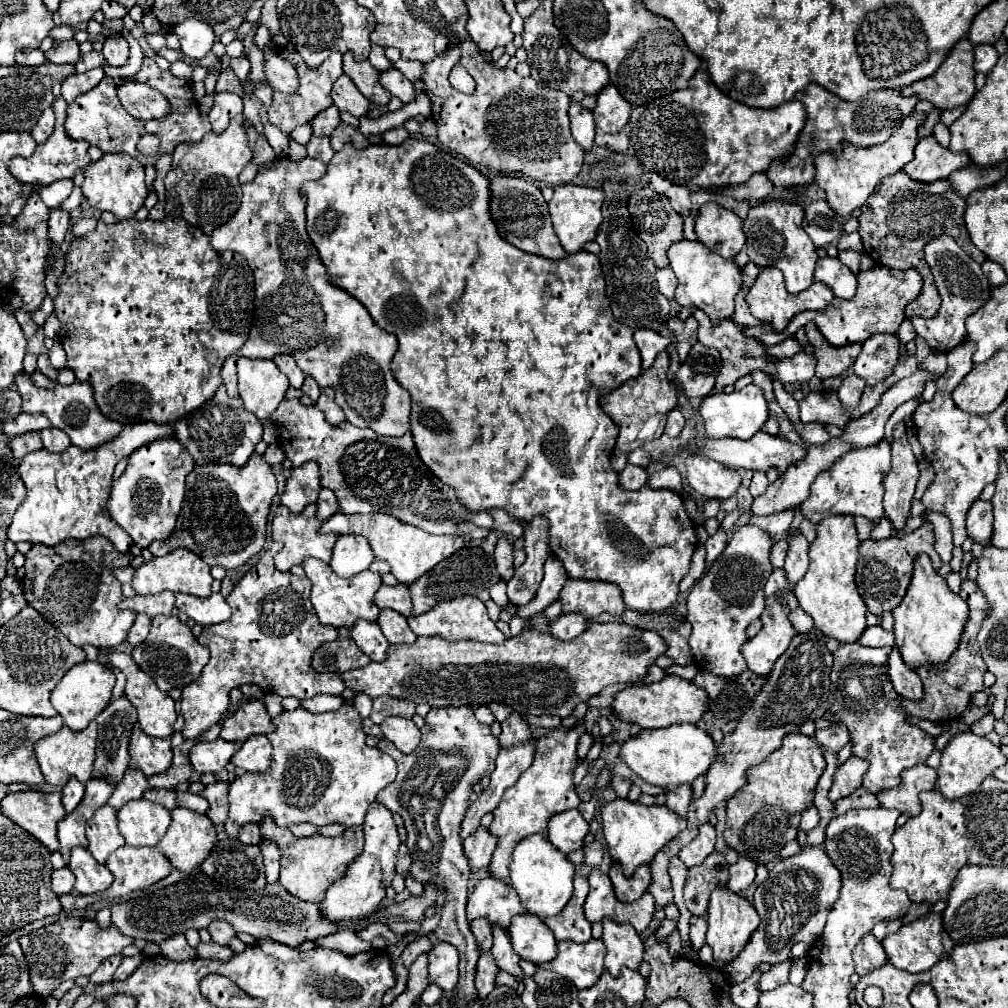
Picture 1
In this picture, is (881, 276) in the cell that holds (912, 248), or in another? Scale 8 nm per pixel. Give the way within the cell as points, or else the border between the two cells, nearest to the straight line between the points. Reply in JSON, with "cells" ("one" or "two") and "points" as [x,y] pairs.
{"cells":"two","points":[[876,265],[899,270],[914,268],[922,276],[923,285],[920,294],[905,308],[904,313],[907,318]]}

